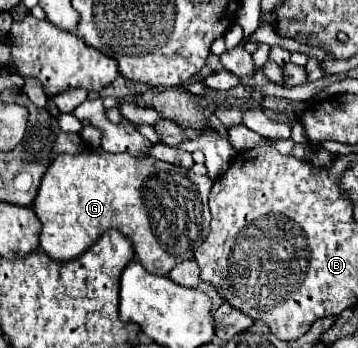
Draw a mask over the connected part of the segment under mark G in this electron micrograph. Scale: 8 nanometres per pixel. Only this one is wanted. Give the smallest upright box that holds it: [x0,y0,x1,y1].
[32,149,210,275]

